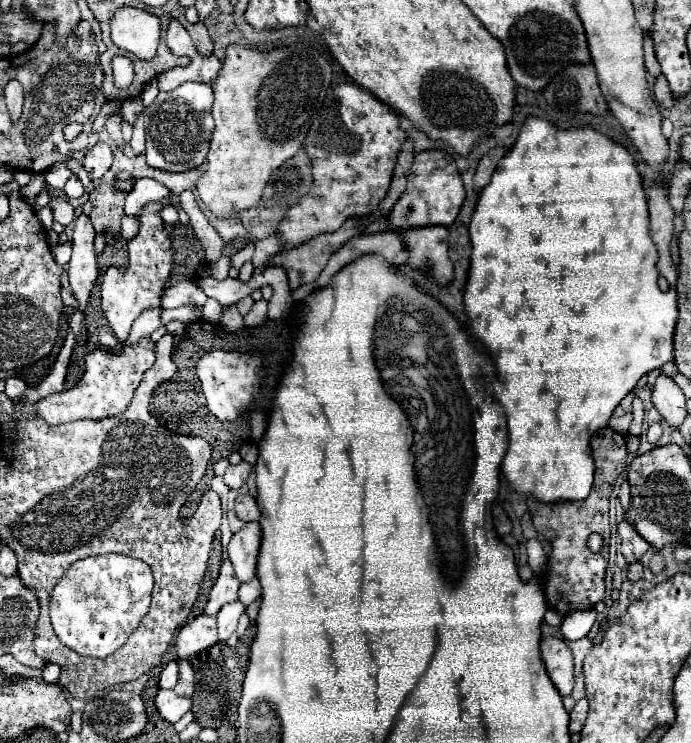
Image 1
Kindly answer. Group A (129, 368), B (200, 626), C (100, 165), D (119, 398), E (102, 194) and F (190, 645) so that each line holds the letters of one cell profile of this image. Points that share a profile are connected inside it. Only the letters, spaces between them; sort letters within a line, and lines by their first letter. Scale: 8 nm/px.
A D
B F
C
E

